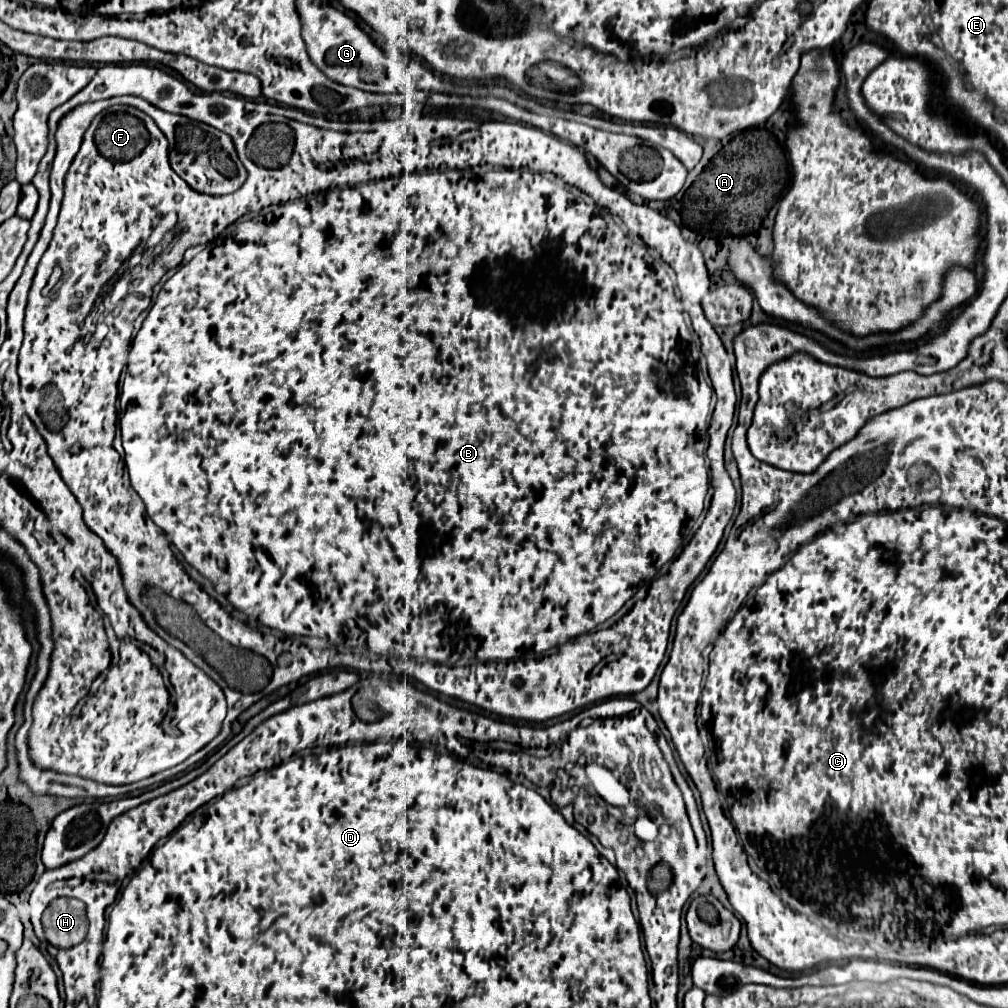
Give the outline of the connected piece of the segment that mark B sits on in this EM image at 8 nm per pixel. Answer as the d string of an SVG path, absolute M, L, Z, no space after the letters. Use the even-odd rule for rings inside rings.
M210 93L210 95L194 95L194 97L192 97L192 99L188 99L188 101L186 101L186 103L184 103L184 109L196 109L196 121L202 121L202 123L206 123L206 125L212 125L212 127L216 127L216 129L220 129L220 131L224 131L224 133L228 133L228 135L230 135L230 137L232 137L232 141L234 141L234 145L236 145L236 151L238 151L238 157L239 157L239 159L240 159L240 161L241 161L241 162L242 162L242 165L244 165L244 167L246 167L246 171L247 171L247 174L248 174L248 175L247 175L247 179L246 179L246 183L244 183L244 185L242 185L242 187L240 187L240 191L234 191L234 193L232 193L232 195L224 195L224 197L212 197L212 195L210 195L210 197L208 197L208 195L200 195L200 193L198 193L198 191L190 191L190 187L188 187L188 183L184 183L184 181L182 181L182 179L180 179L180 177L178 177L178 175L176 175L176 173L174 173L174 171L172 171L172 167L170 167L170 165L168 165L168 147L166 147L166 139L150 139L150 141L148 141L148 145L146 145L146 149L144 149L144 151L142 151L142 153L140 153L140 155L138 155L138 157L134 157L134 159L132 159L132 161L128 161L128 163L108 163L108 159L104 159L104 157L102 157L102 155L100 155L100 153L98 153L98 151L96 151L96 147L80 147L80 151L78 151L78 155L76 155L76 159L74 159L74 161L72 161L72 165L70 165L70 171L68 171L68 175L66 175L66 181L64 181L64 201L62 201L62 209L60 209L60 217L58 217L58 225L56 225L56 229L54 229L54 237L52 237L52 241L50 241L50 247L48 247L48 249L46 249L46 253L44 253L44 257L42 257L42 261L40 261L40 265L38 265L38 271L36 271L36 277L34 277L34 285L32 285L32 291L30 291L30 297L28 297L28 305L26 305L26 321L24 321L24 343L22 343L22 349L20 349L20 351L19 351L19 356L18 356L18 375L19 375L19 378L20 378L20 391L22 391L22 399L24 399L24 405L26 405L26 413L28 413L28 417L30 417L30 419L32 419L32 423L40 423L40 413L42 413L42 411L50 411L50 401L52 401L52 399L62 399L62 405L64 405L64 411L66 411L66 413L68 413L68 403L88 403L88 399L84 399L84 397L88 397L88 393L86 393L86 391L96 391L96 397L108 397L108 405L114 405L114 403L116 403L116 402L117 402L117 400L118 400L118 395L120 395L120 393L121 393L121 389L122 389L122 395L120 395L120 417L118 417L118 412L117 412L117 409L116 409L116 422L117 422L117 420L118 420L118 419L120 419L120 433L122 433L122 447L124 447L124 453L126 453L126 457L124 457L124 459L126 459L126 467L128 467L128 471L130 471L130 483L132 483L132 487L134 487L134 491L132 491L132 487L130 487L130 485L128 485L128 477L126 477L126 473L124 473L124 475L112 475L112 477L110 477L110 517L112 517L112 519L110 519L110 523L108 523L108 521L100 521L100 523L102 523L102 525L98 525L98 529L106 529L106 527L108 527L108 531L94 531L94 533L96 533L96 535L98 535L98 537L100 537L100 539L102 539L102 541L104 541L104 545L106 545L106 547L108 547L108 549L110 549L110 553L112 553L112 555L114 555L114 557L116 557L116 561L118 561L118 565L120 565L120 575L122 575L122 583L124 583L124 587L126 587L126 591L128 591L128 599L130 599L130 603L132 603L132 605L134 605L134 607L136 607L136 609L140 609L140 613L142 613L142 617L144 617L144 619L146 619L146 623L148 623L148 627L150 627L150 629L152 629L152 631L156 631L156 633L158 633L158 635L160 635L160 637L162 637L162 639L164 639L164 641L168 641L168 643L170 643L170 645L172 645L172 647L176 647L176 649L180 649L180 651L182 651L182 653L184 653L184 655L186 655L186 657L188 657L188 659L190 659L190 661L192 661L192 663L194 663L194 665L196 665L196 667L200 667L200 669L202 669L202 671L204 671L204 673L206 673L206 675L208 675L208 677L210 677L210 679L214 679L214 681L216 681L216 683L218 683L218 685L220 685L220 687L222 687L222 691L224 691L224 695L226 695L226 701L228 701L228 715L226 715L226 719L224 719L224 723L222 723L222 731L226 731L226 733L230 733L230 723L232 723L232 721L234 721L234 719L236 719L236 717L238 717L238 715L240 715L240 713L242 713L242 711L244 711L244 709L248 709L248 707L250 707L250 705L252 705L252 703L256 703L256 701L258 701L258 699L262 699L262 693L254 693L254 695L244 695L244 693L240 693L240 691L234 691L234 689L230 689L230 687L228 687L228 685L226 685L226 681L224 681L224 679L220 679L220 675L218 675L218 673L216 673L216 671L214 671L214 669L212 669L212 667L208 667L208 663L204 663L204 659L200 659L200 655L196 655L196 653L194 653L194 651L193 651L193 650L192 650L192 649L191 649L191 648L189 648L189 646L187 646L187 645L184 645L184 643L182 643L182 641L180 641L180 640L179 640L179 639L177 639L177 638L176 638L176 637L174 637L174 636L172 636L172 635L168 635L168 633L166 633L166 631L164 631L164 629L162 629L162 627L160 627L160 625L158 625L158 623L156 623L156 619L154 619L154 613L152 613L152 609L148 609L148 607L146 607L146 605L144 605L144 603L142 603L142 598L141 598L141 597L142 597L142 594L143 594L143 592L144 592L144 590L145 590L145 589L146 589L146 588L147 588L147 587L162 587L162 589L164 589L164 593L168 593L168 595L169 595L169 596L172 596L172 597L174 597L174 598L175 598L175 599L179 599L179 598L180 598L180 595L184 595L184 597L186 597L186 593L194 593L194 595L196 595L196 599L198 599L198 601L196 601L196 603L194 603L194 605L193 605L193 607L194 607L194 609L195 609L195 610L196 610L196 612L197 612L197 613L200 613L200 617L202 617L202 619L212 619L212 631L214 631L214 633L218 633L218 635L220 635L220 637L222 637L222 639L224 639L224 641L228 641L228 643L232 643L232 645L236 645L236 647L244 647L244 649L252 649L252 651L256 651L256 653L260 653L260 655L266 655L266 657L268 657L268 659L270 659L270 663L272 663L272 665L274 665L274 667L276 667L276 663L278 663L278 657L280 657L280 653L282 653L282 651L290 651L290 655L292 655L292 659L290 659L290 665L288 665L288 667L302 667L302 677L306 677L306 675L312 675L312 673L316 673L316 671L324 671L324 669L328 669L328 667L340 667L340 665L342 665L342 667L352 667L352 669L356 669L356 671L370 671L370 673L380 673L380 675L382 675L382 673L386 673L386 675L392 675L392 673L394 673L394 675L406 675L406 677L414 677L414 679L418 679L418 681L420 681L420 683L424 683L424 685L426 685L426 687L428 687L428 689L432 689L432 691L438 691L438 693L442 693L442 695L446 695L446 697L452 697L452 699L460 699L460 701L464 701L464 703L470 703L470 705L476 705L476 707L480 707L480 709L484 709L484 711L488 711L488 713L494 713L494 715L498 715L498 717L506 717L506 719L516 719L516 721L532 721L532 723L540 723L540 721L546 721L546 719L554 719L554 717L560 717L560 715L564 715L564 713L570 713L570 711L574 711L574 709L580 709L580 707L586 707L586 705L592 705L592 703L598 703L598 701L602 701L602 699L610 699L610 697L618 697L618 695L632 695L632 693L638 693L638 691L642 691L642 689L646 689L646 687L648 687L648 685L650 685L650 681L652 681L652 677L654 677L654 675L656 675L656 669L658 669L658 667L660 667L660 663L662 663L662 659L664 659L664 653L666 653L666 645L668 645L668 633L670 633L670 621L672 621L672 617L674 617L674 613L676 613L676 609L678 609L678 605L680 605L680 603L682 603L682 599L684 599L684 595L686 595L686 591L688 591L688 587L690 587L690 585L692 585L692 583L694 583L694 579L696 579L696 577L698 577L698 575L700 575L700 573L702 573L702 569L704 569L704 567L706 567L706 563L708 563L708 561L710 561L710 557L712 557L712 555L714 555L714 551L716 551L716 547L718 547L718 543L720 543L720 539L722 539L722 535L724 535L724 527L726 527L726 525L728 525L728 521L730 521L730 517L732 517L732 513L734 513L734 507L736 507L736 489L734 489L734 485L732 485L732 479L730 479L730 475L728 475L728 473L726 473L726 469L724 469L724 443L726 443L726 435L728 435L728 429L730 429L730 425L732 425L732 417L734 417L734 407L736 407L736 393L734 393L734 383L732 383L732 365L730 365L730 359L728 359L728 353L726 353L726 349L724 349L724 345L722 345L722 341L720 341L720 337L718 337L718 333L716 333L716 331L714 331L714 327L712 327L712 325L710 325L710 323L708 323L708 321L706 321L706 319L704 319L704 311L702 311L702 307L700 307L700 303L702 303L702 297L704 297L704 295L706 295L706 293L708 293L708 289L710 289L710 279L708 279L708 269L706 269L706 263L704 263L704 257L702 257L702 253L700 253L700 249L698 249L698 247L696 247L696 245L694 245L694 243L690 243L690 241L686 241L686 239L684 239L684 237L682 237L682 233L680 233L680 229L678 229L678 225L676 225L676 223L674 223L674 221L670 221L670 218L668 218L668 217L666 217L666 215L665 215L665 216L664 216L664 214L663 214L663 213L660 213L660 212L657 212L657 211L655 211L655 210L653 210L653 209L651 209L651 208L650 208L650 207L648 207L648 205L646 205L646 204L639 204L639 205L638 205L638 204L635 204L635 203L630 203L630 201L628 201L628 199L626 199L626 197L624 197L624 195L622 195L622 193L618 193L618 191L614 191L614 189L610 189L610 187L606 187L606 185L604 185L604 183L602 183L602 181L600 181L600 177L598 177L598 173L596 173L596 171L594 171L594 169L592 169L592 167L590 167L590 163L588 163L588 161L586 161L586 157L584 157L584 153L582 153L582 151L580 151L580 149L578 149L578 147L574 147L574 145L570 145L570 143L566 143L566 141L562 141L562 139L558 139L558 137L554 137L554 135L550 135L550 133L544 133L544 131L540 131L540 129L536 129L536 127L526 127L526 125L520 125L520 123L508 123L508 121L490 121L490 123L476 123L476 121L466 121L466 119L448 119L448 117L410 117L410 119L392 119L392 120L386 120L386 119L384 119L384 118L382 118L382 119L374 119L374 120L375 120L375 122L374 122L374 123L376 123L376 128L374 128L374 131L360 131L360 132L359 132L359 131L346 131L346 132L345 132L345 131L335 131L335 130L328 130L328 129L320 129L320 127L312 127L312 125L306 125L306 123L303 123L303 122L299 122L299 121L296 121L296 120L290 120L290 119L289 119L289 120L288 120L288 121L287 121L287 124L288 124L288 125L289 125L289 126L290 126L290 127L292 127L292 129L293 129L293 131L294 131L294 135L295 135L295 144L294 144L294 146L295 146L295 147L294 147L294 151L293 151L293 153L292 153L292 156L291 156L291 158L290 158L290 163L288 163L288 167L284 167L284 171L264 171L264 169L262 169L262 167L260 167L260 166L258 166L258 165L254 165L254 163L252 163L252 161L250 161L250 159L249 159L249 158L248 158L248 157L247 157L247 154L246 154L246 151L244 151L244 147L246 147L246 146L247 146L247 142L248 142L248 139L250 139L250 135L252 135L252 131L254 131L254 129L256 129L256 127L258 127L258 125L260 125L260 123L268 123L268 119L270 119L270 115L272 115L272 113L270 113L270 111L268 111L268 109L270 109L270 103L256 103L256 101L250 101L250 99L244 99L244 97L234 97L234 95L232 95L232 97L230 97L230 95L224 95L224 93ZM170 211L176 211L176 213L178 213L178 225L180 225L180 227L182 227L182 235L184 235L184 237L182 237L182 239L180 239L180 241L178 241L178 259L176 259L176 261L178 261L178 263L180 263L180 261L182 261L182 253L184 253L184 251L186 251L186 249L188 249L188 247L191 247L191 248L189 248L189 249L192 249L192 251L194 251L194 259L192 259L192 261L190 261L190 263L186 263L186 265L182 265L182 267L180 267L180 269L178 269L178 271L177 271L177 268L174 268L174 269L171 269L171 270L169 270L169 271L168 271L168 272L167 272L167 273L166 273L166 274L165 274L165 275L164 275L164 276L163 276L163 277L162 277L162 279L161 279L161 280L160 280L160 282L159 282L159 283L158 283L158 284L156 284L156 285L155 285L155 286L154 286L154 287L153 287L153 294L152 294L152 301L154 301L154 305L152 305L152 309L150 309L150 308L148 308L148 309L147 309L147 310L146 310L146 311L144 311L144 312L142 312L142 313L141 313L141 314L140 314L140 315L139 315L139 316L138 316L138 318L137 318L137 319L136 319L136 320L135 320L135 321L134 321L134 323L133 323L133 325L135 325L135 326L134 326L134 330L133 330L133 334L132 334L132 336L133 336L133 338L134 338L134 341L132 341L132 349L130 349L130 357L128 357L128 373L127 373L127 369L126 369L126 368L124 368L124 359L126 359L126 353L128 353L128 343L130 343L130 331L126 331L126 329L122 329L122 331L120 331L120 329L114 329L114 327L116 327L116 325L112 325L112 331L110 331L110 335L108 335L108 337L106 337L106 339L104 339L104 341L96 341L96 339L94 339L94 337L92 337L92 335L88 335L88 337L86 337L86 335L82 335L82 333L78 333L78 330L80 330L80 326L81 326L81 324L82 324L82 323L84 323L84 320L85 320L85 319L86 319L86 317L87 317L87 316L88 316L88 315L89 315L89 313L90 313L90 312L91 312L91 311L92 311L92 309L93 309L93 307L94 307L94 304L95 304L95 301L96 301L96 298L98 298L98 296L99 296L99 295L100 295L100 293L101 293L101 290L100 290L100 277L112 277L112 275L116 275L116 271L118 271L118 269L120 269L120 263L124 263L124 261L126 261L126 259L128 259L128 255L132 255L132 251L134 251L134 249L136 249L136 243L138 243L138 241L140 241L140 239L146 239L146 237L148 237L148 235L150 235L150 231L152 231L152 223L154 223L154 219L156 219L156 217L158 217L158 215L164 215L164 213L170 213ZM208 241L212 241L212 243L216 243L216 247L206 247L206 246L205 246L205 245L200 245L200 243L208 243ZM54 267L60 267L60 269L62 269L62 277L60 277L60 281L58 281L58 283L56 283L56 285L54 285L54 287L52 287L52 289L50 289L50 291L48 291L48 295L44 295L44 293L42 293L42 291L44 291L44 287L46 287L46 283L48 283L48 277L50 277L50 273L52 273L52 269L54 269ZM712 390L713 390L713 393L714 393L714 394L715 394L715 395L716 395L716 397L718 397L718 403L716 403L716 406L715 406L715 407L714 407L714 417L712 417L712 423L710 423L710 426L709 426L709 429L708 429L708 413L710 413L710 395L712 395ZM706 449L708 449L708 459L709 459L709 460L710 460L710 467L709 467L709 462L708 462L708 460L706 460L706 464L707 464L707 469L708 469L708 471L709 471L709 470L710 470L710 485L711 485L711 487L712 487L712 489L714 489L714 495L712 495L712 501L710 501L710 507L708 507L708 509L707 509L707 507L706 507L706 508L705 508L705 509L704 509L704 497L706 497L706 493L708 493L708 471L706 471L706 465L704 465L704 453L706 453ZM690 527L692 527L692 530L691 530L691 531L692 531L692 532L691 532L691 535L693 535L693 534L694 534L694 533L695 533L695 531L696 531L696 530L697 530L697 529L698 529L698 528L699 528L699 527L700 527L700 529L698 529L698 531L696 531L696 535L694 535L694 537L692 537L692 541L690 541L690 543L688 543L688 545L686 545L686 547L684 547L684 549L682 549L682 553L680 553L680 555L678 555L678 557L676 557L676 559L674 559L674 561L672 561L672 563L670 563L670 567L668 567L668 573L664 573L664 575L660 575L660 577L658 577L658 579L654 579L654 575L656 575L656 573L658 573L658 571L660 571L660 567L662 567L662 565L664 565L664 563L668 563L668 561L670 561L670 559L672 559L672 557L674 557L674 555L676 555L676 551L678 551L678 547L680 547L680 543L682 543L682 539L684 539L684 533L686 533L686 531L688 531L688 529L690 529ZM166 539L168 539L168 541L170 541L170 543L172 543L172 545L171 545L171 548L172 548L172 550L173 550L173 551L175 551L175 552L176 552L176 549L178 549L178 551L180 551L180 553L182 553L182 555L184 555L184 559L186 559L186 561L188 561L188 563L190 563L190 565L192 565L192 567L194 567L194 569L196 569L196 571L198 571L198 573L202 573L202 575L204 575L204 577L206 577L206 579L208 579L208 581L212 581L212 585L214 585L214 589L216 589L216 593L218 593L218 595L224 595L224 599L226 599L226 603L228 603L228 607L226 607L226 605L222 605L222 603L218 603L218 601L216 601L216 599L212 599L212 597L210 597L210 595L206 595L206 591L204 591L204 589L202 589L202 587L200 587L200 585L198 585L198 583L196 583L196 581L192 581L192 579L190 579L190 577L189 577L189 576L190 576L190 575L189 575L189 574L188 574L188 573L187 573L187 572L186 572L186 571L184 571L184 569L182 569L182 565L180 565L180 563L178 563L178 561L176 561L176 557L174 557L174 555L172 555L172 551L171 551L171 549L170 549L170 546L169 546L169 545L170 545L170 544L169 544L169 542L168 542L168 541L166 541ZM650 579L654 579L654 581L652 581L652 585L650 585L650 589L648 589L648 593L646 593L646 597L644 597L644 599L640 599L640 601L636 601L636 603L634 603L634 605L632 605L632 609L630 609L630 611L628 611L628 609L626 609L626 605L628 605L628 601L630 601L630 599L632 599L632 597L634 597L634 595L636 595L636 593L638 593L638 589L640 589L640 587L642 587L642 585L644 585L644 583L648 583L648 581L650 581ZM258 625L264 625L264 627L270 627L270 629L276 629L276 631L282 631L282 633L284 633L284 635L302 635L302 637L318 637L318 639L324 639L324 637L326 637L326 641L328 641L328 643L330 643L330 645L332 645L332 647L330 647L330 649L298 649L298 645L294 645L294 647L292 647L292 645L288 645L288 643L290 643L290 641L286 641L286 639L282 639L282 637L280 637L280 639L266 639L266 637L264 637L264 635L262 635L262 633L260 633L260 631L258 631Z

